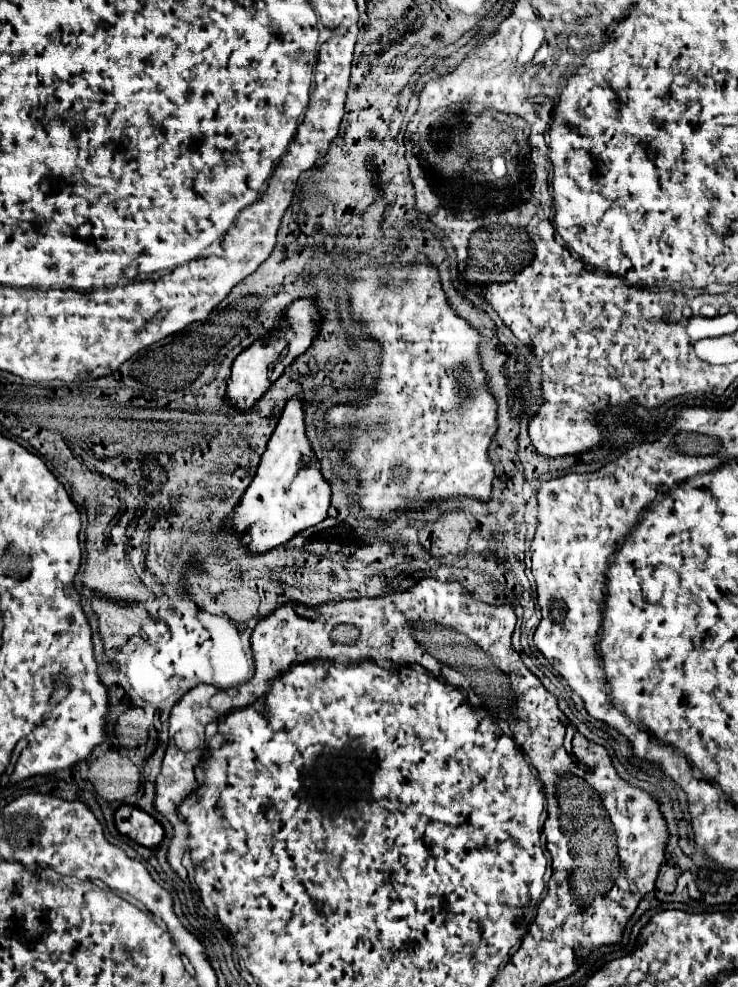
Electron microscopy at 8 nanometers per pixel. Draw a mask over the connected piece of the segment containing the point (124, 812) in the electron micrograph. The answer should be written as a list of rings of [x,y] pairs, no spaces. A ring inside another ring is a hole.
[[[121,805],[115,811],[115,827],[121,835],[127,835],[149,849],[155,849],[163,841],[163,827],[151,815],[133,805]]]

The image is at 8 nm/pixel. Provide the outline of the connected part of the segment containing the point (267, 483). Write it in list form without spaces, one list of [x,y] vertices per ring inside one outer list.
[[[299,397],[287,401],[277,429],[261,455],[261,463],[251,485],[239,499],[233,515],[223,521],[223,527],[235,533],[249,553],[265,553],[281,543],[287,543],[287,539],[297,535],[301,529],[321,523],[327,515],[331,489],[327,481],[323,481],[319,461],[307,443],[303,415],[303,401]]]

